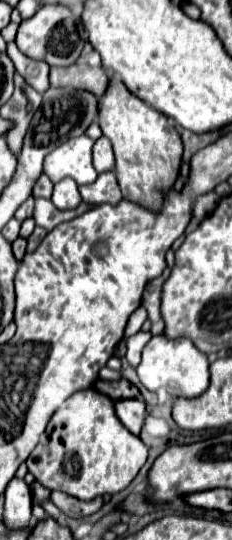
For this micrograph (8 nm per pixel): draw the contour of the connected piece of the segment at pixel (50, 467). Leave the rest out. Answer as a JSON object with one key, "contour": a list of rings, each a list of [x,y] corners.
{"contour":[[[87,388],[71,394],[61,408],[57,408],[39,444],[27,458],[27,466],[35,480],[49,490],[63,490],[75,498],[91,500],[127,488],[145,460],[145,444],[121,426],[113,400],[105,394],[97,394],[95,388]]]}

